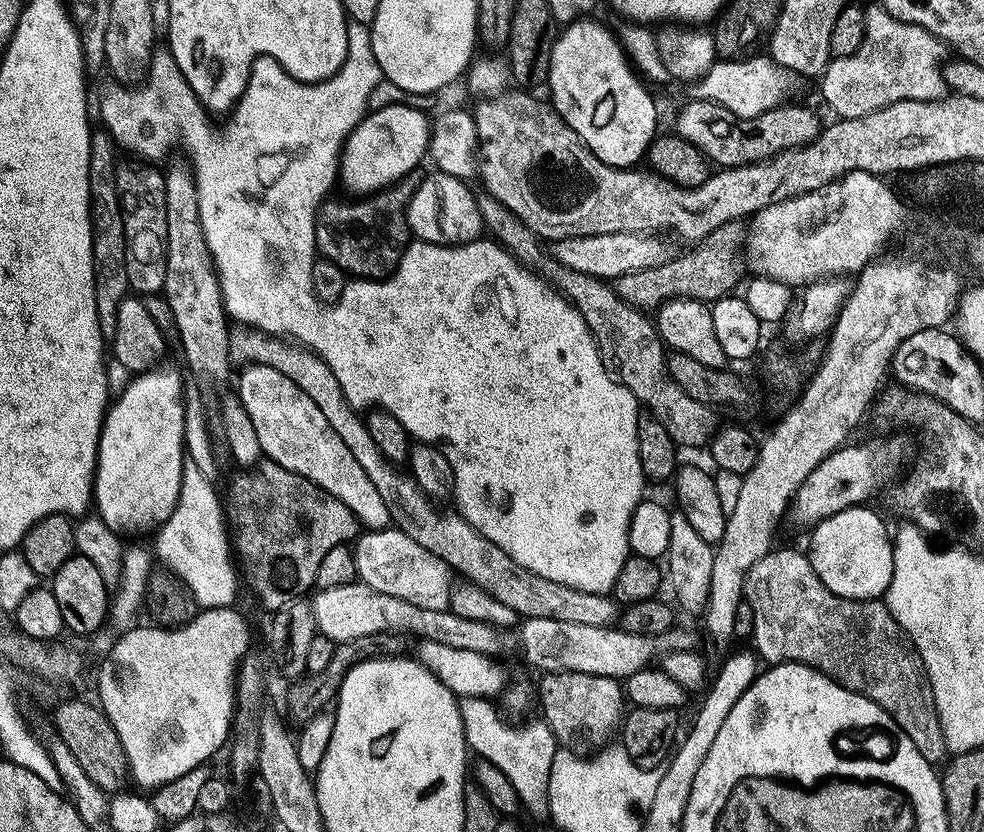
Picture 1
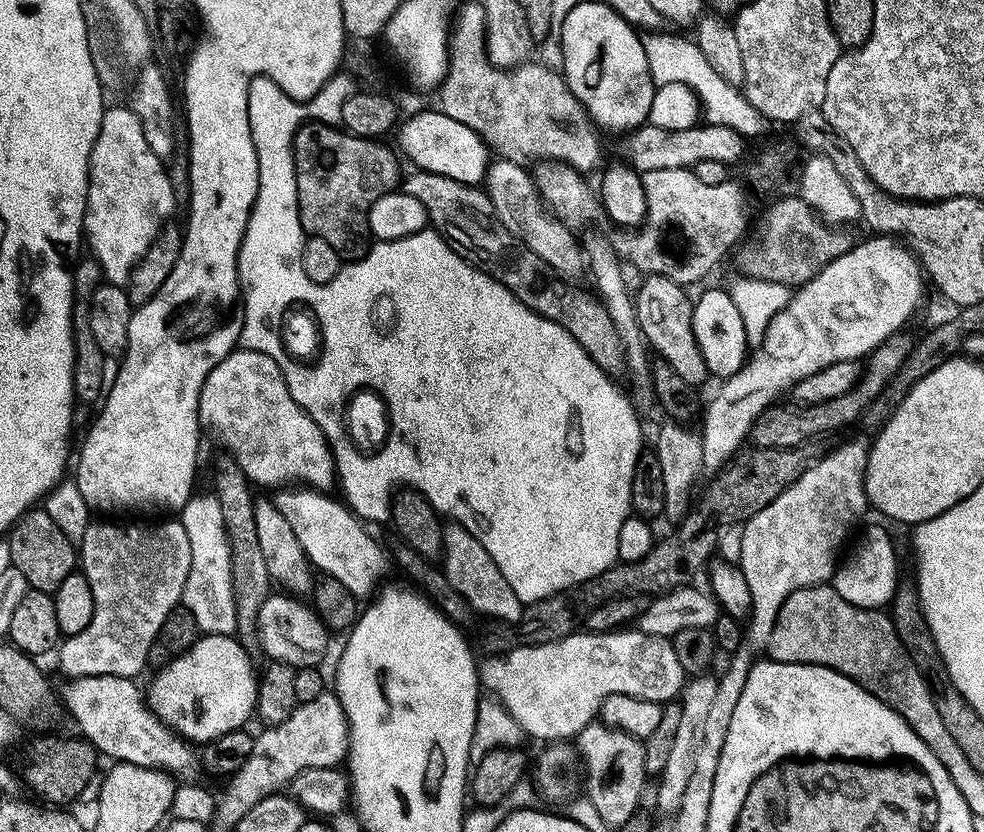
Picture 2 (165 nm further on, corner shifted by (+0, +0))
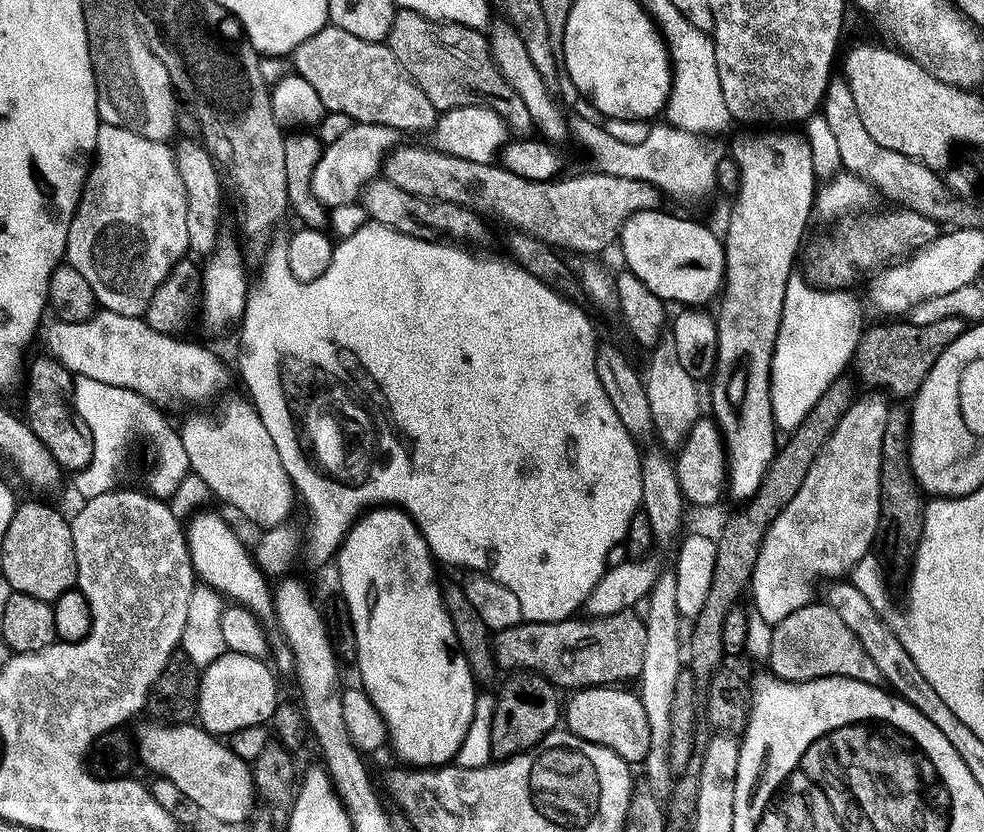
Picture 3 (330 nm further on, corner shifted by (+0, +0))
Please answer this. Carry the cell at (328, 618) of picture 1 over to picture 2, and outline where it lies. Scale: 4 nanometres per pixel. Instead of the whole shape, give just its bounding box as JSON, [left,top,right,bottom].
[256,594,329,669]

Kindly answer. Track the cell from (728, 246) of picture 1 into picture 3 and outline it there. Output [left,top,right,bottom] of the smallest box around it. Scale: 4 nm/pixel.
[802,206,942,290]

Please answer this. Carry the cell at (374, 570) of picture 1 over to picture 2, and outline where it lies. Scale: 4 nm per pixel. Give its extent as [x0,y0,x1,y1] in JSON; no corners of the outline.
[274,486,389,598]

